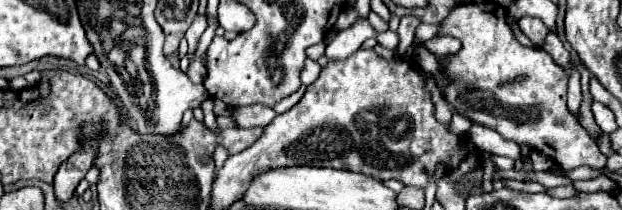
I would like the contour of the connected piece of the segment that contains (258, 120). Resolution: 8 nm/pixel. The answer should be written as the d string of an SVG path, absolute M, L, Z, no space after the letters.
M249 105L249 107L235 107L233 117L239 127L267 127L275 119L275 111L267 105Z

